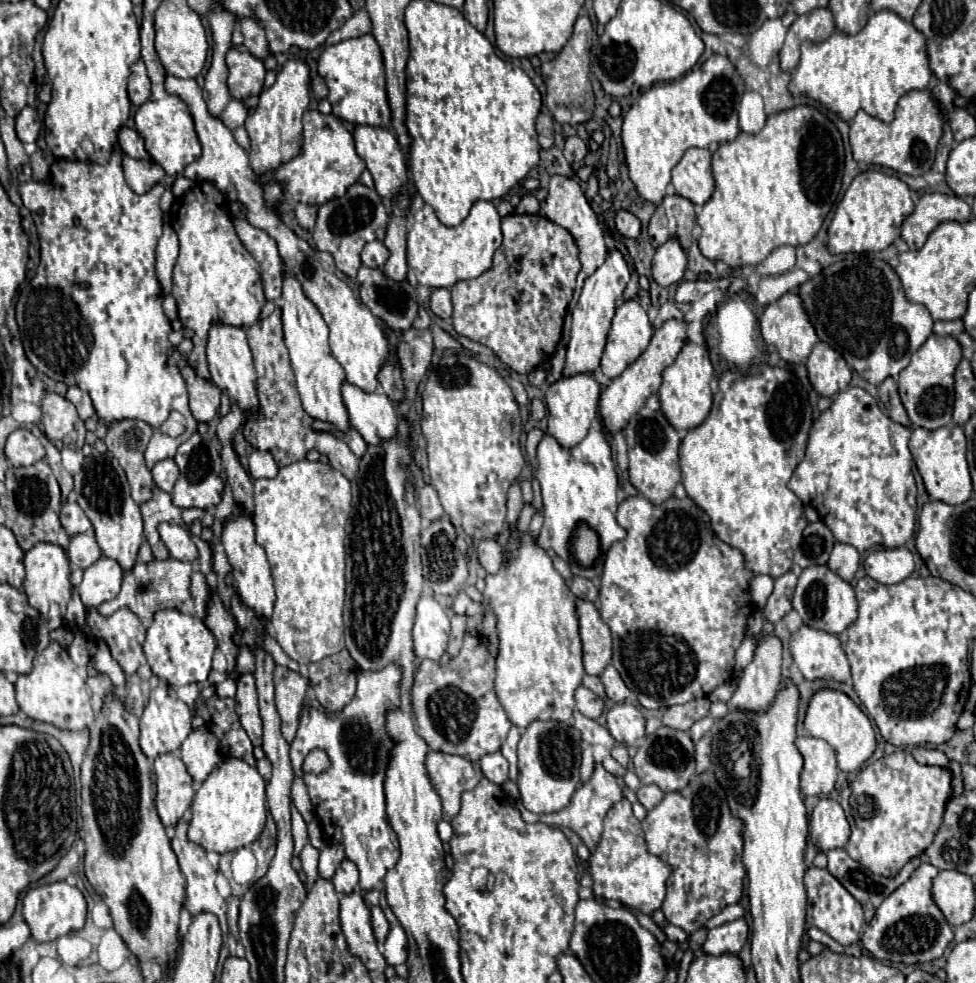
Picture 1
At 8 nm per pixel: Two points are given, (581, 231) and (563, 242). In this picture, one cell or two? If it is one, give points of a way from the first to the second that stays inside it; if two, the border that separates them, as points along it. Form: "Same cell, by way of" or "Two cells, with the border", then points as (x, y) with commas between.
Two cells, with the border (539, 213), (541, 216), (551, 220), (551, 222), (566, 228), (575, 239), (575, 244), (579, 249), (581, 269), (576, 279), (574, 296)

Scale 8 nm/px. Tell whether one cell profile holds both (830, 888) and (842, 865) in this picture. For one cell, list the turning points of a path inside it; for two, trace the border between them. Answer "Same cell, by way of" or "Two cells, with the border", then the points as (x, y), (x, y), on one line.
Two cells, with the border (827, 869), (853, 895), (853, 898), (861, 904), (867, 922)

